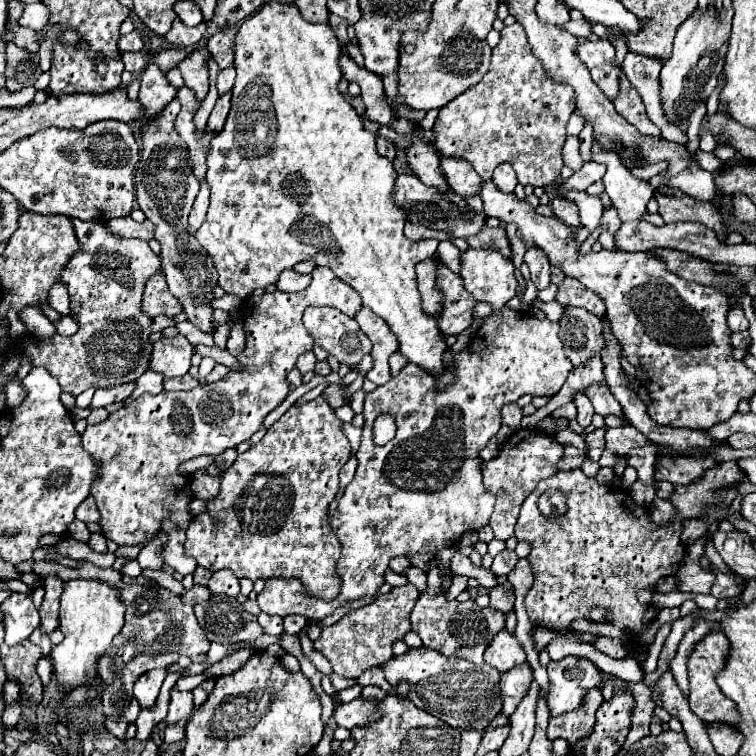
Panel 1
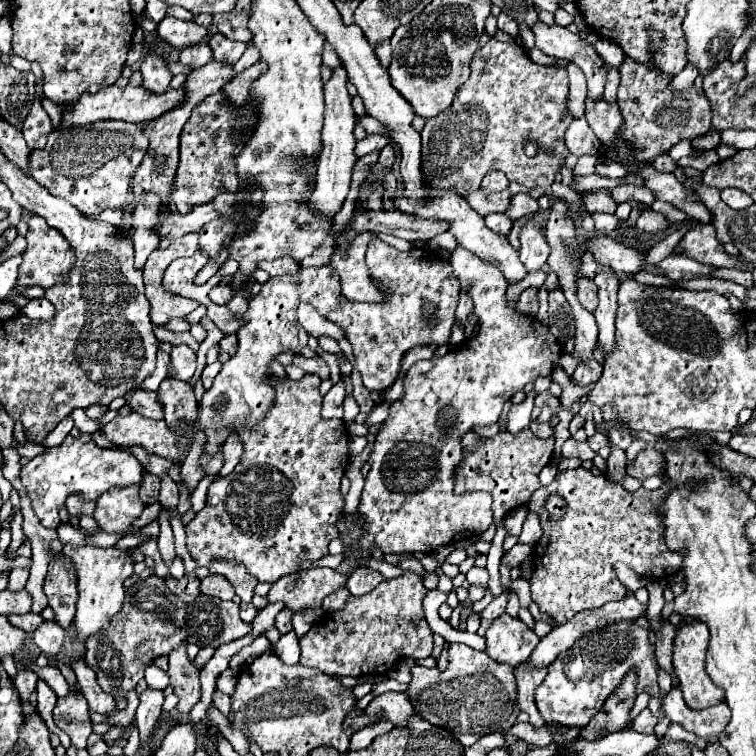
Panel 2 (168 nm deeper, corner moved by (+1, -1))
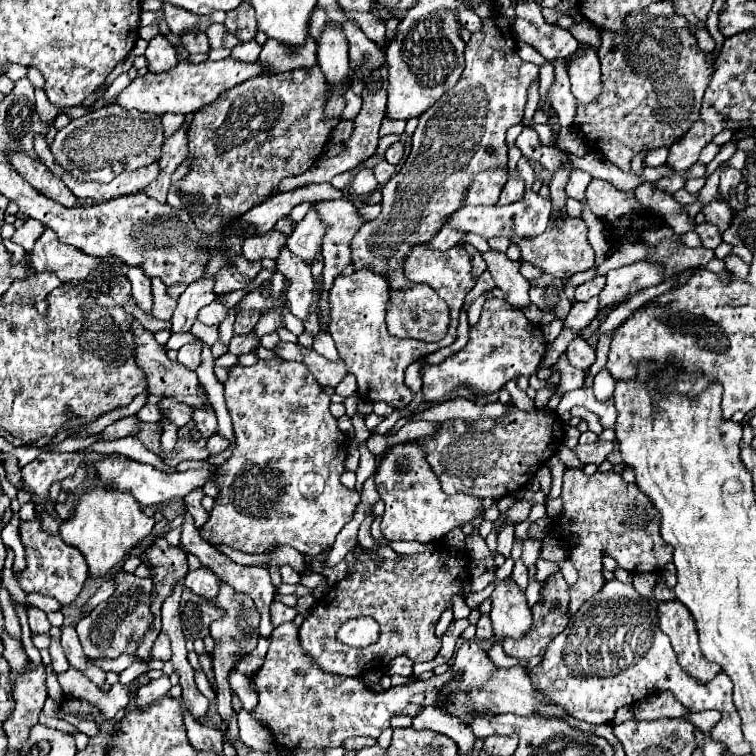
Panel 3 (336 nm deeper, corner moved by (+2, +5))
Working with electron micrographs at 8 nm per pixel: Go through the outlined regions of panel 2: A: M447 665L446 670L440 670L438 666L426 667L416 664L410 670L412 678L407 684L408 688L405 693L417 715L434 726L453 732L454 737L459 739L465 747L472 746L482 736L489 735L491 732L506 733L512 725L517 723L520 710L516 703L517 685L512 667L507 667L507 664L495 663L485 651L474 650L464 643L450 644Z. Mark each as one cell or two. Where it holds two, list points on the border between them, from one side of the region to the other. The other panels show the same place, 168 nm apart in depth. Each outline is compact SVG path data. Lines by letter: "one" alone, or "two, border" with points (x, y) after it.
A: one

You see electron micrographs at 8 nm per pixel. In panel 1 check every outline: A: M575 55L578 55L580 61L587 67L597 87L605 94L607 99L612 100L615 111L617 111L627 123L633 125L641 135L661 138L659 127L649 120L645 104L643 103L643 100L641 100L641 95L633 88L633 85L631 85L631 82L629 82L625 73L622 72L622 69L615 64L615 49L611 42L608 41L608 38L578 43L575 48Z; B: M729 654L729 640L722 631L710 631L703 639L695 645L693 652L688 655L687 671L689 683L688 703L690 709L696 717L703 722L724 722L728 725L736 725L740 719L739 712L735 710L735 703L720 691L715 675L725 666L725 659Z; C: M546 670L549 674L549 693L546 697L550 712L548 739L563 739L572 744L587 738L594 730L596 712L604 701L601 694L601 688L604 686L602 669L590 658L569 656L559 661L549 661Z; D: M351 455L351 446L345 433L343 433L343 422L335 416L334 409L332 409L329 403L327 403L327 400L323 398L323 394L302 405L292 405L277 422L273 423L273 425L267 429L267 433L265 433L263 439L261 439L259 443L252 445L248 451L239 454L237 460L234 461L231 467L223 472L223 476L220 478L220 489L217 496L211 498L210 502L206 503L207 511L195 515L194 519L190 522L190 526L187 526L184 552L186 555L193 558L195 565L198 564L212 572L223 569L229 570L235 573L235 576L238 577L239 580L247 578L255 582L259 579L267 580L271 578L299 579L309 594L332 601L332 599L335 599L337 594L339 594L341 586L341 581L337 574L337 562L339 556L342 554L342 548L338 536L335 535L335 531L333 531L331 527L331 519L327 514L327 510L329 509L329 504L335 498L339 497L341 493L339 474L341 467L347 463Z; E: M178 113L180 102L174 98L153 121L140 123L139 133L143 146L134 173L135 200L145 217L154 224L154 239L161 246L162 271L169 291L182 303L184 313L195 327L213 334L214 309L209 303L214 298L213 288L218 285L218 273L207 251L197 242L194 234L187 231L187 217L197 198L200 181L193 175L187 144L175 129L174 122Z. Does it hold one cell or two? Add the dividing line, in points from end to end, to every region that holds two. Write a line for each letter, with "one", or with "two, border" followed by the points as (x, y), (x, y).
A: two, border (621, 71), (619, 73), (619, 92), (611, 99)
B: one
C: two, border (600, 690), (598, 688), (591, 688), (579, 706), (568, 712), (550, 716)
D: one
E: one

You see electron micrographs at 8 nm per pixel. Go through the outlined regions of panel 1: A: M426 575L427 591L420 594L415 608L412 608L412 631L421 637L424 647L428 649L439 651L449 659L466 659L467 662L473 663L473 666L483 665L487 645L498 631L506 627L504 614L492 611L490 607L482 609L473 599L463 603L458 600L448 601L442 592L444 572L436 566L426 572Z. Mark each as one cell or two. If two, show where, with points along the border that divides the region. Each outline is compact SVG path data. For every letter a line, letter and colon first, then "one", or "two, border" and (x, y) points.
A: one

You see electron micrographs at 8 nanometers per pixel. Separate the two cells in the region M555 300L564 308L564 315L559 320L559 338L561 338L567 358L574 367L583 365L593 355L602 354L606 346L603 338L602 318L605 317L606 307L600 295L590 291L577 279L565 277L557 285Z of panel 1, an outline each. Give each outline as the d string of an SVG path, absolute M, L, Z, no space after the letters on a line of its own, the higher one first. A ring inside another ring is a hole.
M565 277L557 285L555 300L563 308L567 306L583 308L599 318L605 317L606 307L600 295L588 290L587 287L583 286L577 279L572 279L572 277Z
M567 306L559 320L559 327L559 338L574 367L583 365L593 355L602 354L606 346L602 318L583 308Z

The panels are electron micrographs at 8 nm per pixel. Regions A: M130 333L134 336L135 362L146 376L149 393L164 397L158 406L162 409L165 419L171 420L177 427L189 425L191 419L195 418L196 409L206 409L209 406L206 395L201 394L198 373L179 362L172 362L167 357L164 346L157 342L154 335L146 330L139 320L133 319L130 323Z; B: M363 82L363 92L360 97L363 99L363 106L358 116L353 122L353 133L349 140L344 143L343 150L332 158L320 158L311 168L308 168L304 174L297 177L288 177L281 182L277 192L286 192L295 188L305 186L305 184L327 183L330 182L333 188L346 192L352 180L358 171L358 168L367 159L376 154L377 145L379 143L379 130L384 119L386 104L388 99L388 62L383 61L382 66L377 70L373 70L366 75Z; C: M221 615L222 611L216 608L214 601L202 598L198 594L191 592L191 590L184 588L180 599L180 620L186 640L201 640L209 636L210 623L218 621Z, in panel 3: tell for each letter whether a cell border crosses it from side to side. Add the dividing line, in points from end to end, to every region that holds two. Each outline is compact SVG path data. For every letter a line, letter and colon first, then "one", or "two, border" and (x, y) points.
A: two, border (164, 397), (174, 397), (178, 401), (187, 403), (194, 410)
B: two, border (357, 169), (348, 169), (338, 173), (330, 181)
C: one

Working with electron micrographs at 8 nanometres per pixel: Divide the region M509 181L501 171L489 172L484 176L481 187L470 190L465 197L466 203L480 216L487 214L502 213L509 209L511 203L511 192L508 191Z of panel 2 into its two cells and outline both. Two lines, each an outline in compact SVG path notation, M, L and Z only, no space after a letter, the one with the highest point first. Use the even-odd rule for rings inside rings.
M493 171L489 172L484 176L484 179L481 183L481 188L485 190L485 192L503 192L503 190L508 189L509 181L506 175L501 171Z
M483 188L470 190L465 197L466 203L469 204L474 211L479 212L480 216L485 217L487 214L502 213L509 209L511 203L511 192L503 190L503 192L485 192Z

